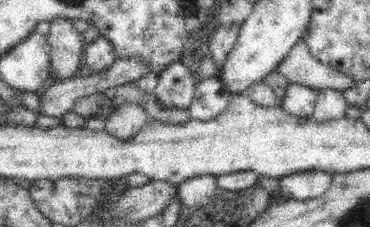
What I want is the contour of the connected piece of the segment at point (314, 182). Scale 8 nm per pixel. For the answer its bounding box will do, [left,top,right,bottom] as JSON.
[278,169,334,200]

